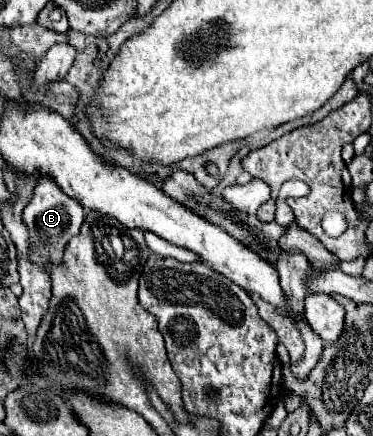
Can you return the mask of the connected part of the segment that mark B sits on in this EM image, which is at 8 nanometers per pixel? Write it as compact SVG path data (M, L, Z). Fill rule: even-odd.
M45 177L45 181L37 183L37 187L33 191L33 199L25 207L23 217L25 217L23 221L27 223L31 241L33 241L31 261L49 271L53 263L61 261L63 249L69 243L69 239L79 233L79 227L85 219L85 209L81 209L79 201L73 201L73 197L67 197L65 193L61 193L61 189L57 189L57 185L53 185L53 181L49 181L49 177Z

